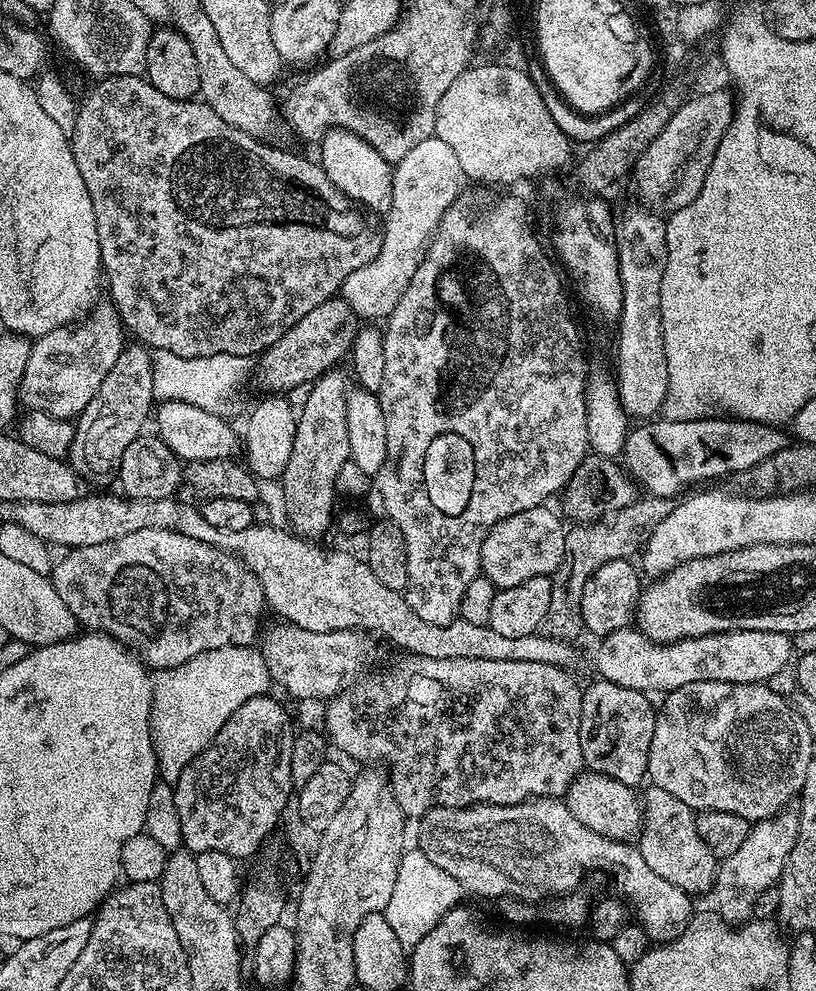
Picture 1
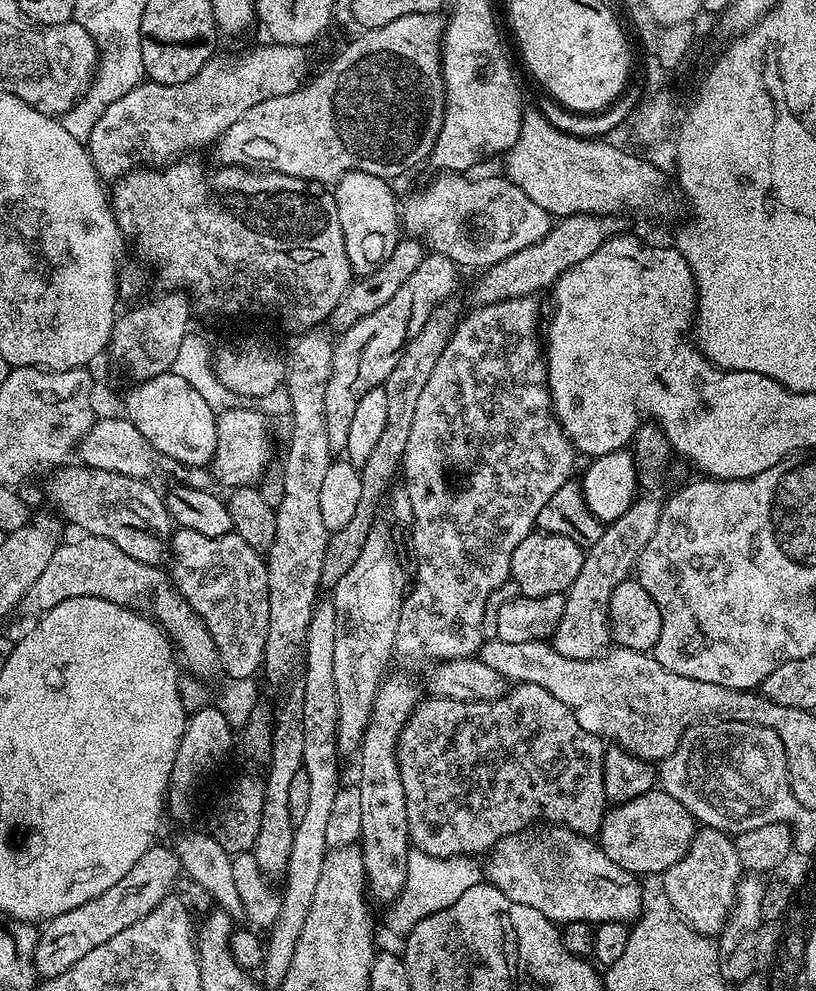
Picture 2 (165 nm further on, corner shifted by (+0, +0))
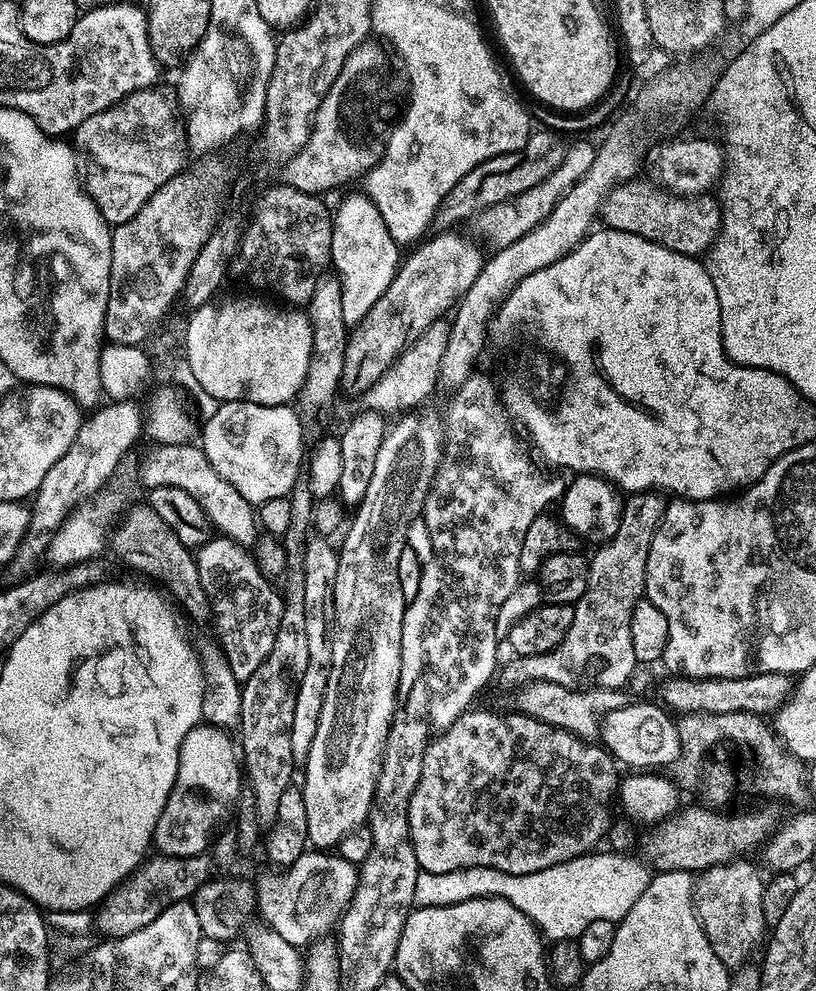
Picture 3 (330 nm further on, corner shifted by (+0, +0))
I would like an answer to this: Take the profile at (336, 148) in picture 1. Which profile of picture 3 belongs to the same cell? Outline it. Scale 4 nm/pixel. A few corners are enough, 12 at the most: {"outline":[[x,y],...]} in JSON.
{"outline":[[366,194],[335,209],[342,318],[363,323],[402,263]]}

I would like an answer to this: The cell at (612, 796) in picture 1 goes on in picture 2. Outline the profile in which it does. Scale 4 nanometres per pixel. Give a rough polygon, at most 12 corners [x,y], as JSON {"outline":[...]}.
{"outline":[[663,790],[609,807],[598,843],[637,877],[663,874],[698,831]]}

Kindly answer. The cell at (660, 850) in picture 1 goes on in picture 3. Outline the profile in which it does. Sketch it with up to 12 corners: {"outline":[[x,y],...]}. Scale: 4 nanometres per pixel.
{"outline":[[747,859],[705,868],[694,907],[729,970],[766,940],[765,877]]}

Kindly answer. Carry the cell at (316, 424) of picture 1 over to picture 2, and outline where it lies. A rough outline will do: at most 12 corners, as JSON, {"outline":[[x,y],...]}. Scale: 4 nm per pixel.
{"outline":[[427,253],[390,301],[339,333],[326,434],[343,450],[362,394],[404,348],[408,312],[455,293],[458,266]]}

